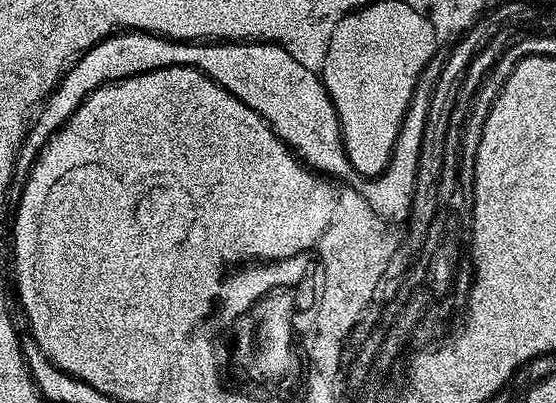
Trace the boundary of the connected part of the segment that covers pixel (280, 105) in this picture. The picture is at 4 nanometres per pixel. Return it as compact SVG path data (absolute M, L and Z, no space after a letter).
M239 42L239 56L247 56L245 106L267 121L308 168L339 182L354 181L358 177L356 163L346 150L344 124L338 118L322 75L316 69L314 72L306 68L291 52L294 51L282 44Z

